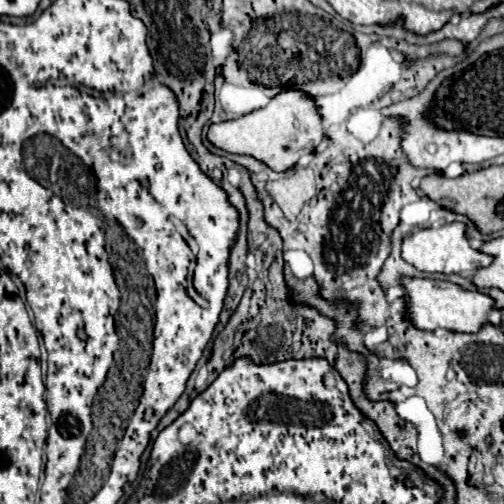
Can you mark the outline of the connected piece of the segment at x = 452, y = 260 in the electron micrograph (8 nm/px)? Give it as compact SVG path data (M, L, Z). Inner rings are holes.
M448 223L428 229L416 229L410 235L402 239L402 259L410 265L414 265L418 271L426 273L458 273L458 275L472 275L478 267L488 267L492 263L490 255L478 253L468 245L468 239L464 237L464 225L462 223Z

